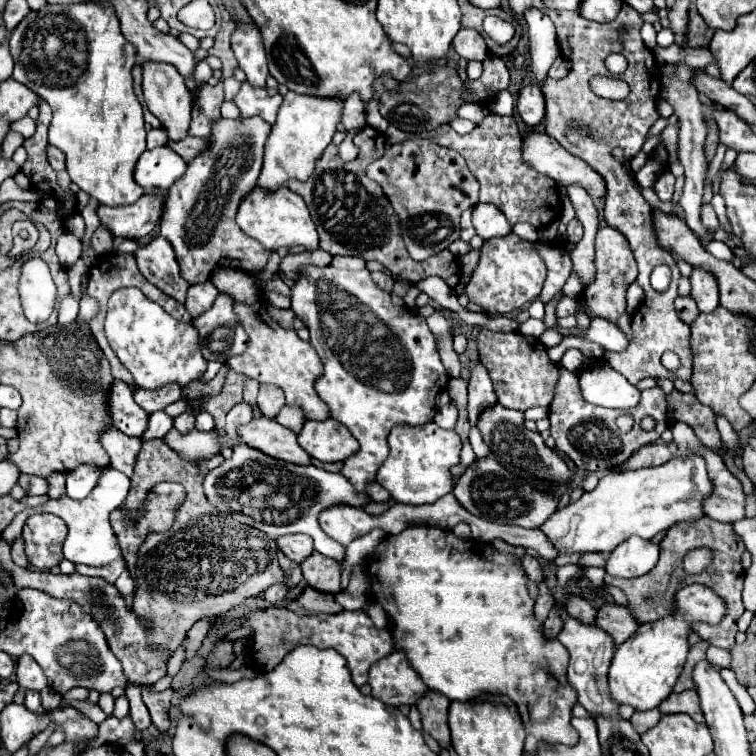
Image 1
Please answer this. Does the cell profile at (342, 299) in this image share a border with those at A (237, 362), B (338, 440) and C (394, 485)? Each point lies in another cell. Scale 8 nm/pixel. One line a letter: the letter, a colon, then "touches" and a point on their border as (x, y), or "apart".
A: touches (318, 377)
B: touches (349, 433)
C: touches (388, 445)

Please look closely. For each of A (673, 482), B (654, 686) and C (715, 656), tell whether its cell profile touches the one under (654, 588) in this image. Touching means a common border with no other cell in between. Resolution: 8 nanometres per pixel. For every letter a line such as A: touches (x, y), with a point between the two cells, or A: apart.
A: touches (686, 523)
B: touches (697, 622)
C: touches (719, 647)

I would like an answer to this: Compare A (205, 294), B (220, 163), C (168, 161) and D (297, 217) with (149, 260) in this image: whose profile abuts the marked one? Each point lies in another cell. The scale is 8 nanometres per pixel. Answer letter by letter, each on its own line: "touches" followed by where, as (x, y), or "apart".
A: touches (186, 294)
B: touches (175, 259)
C: apart
D: apart

